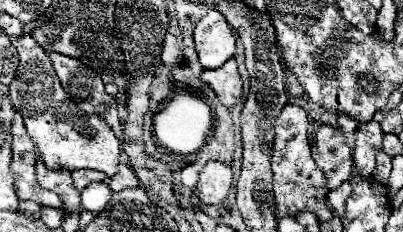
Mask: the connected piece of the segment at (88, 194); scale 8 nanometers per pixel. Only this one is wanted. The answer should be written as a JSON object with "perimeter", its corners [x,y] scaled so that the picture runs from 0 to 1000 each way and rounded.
{"perimeter":[[[226,789],[201,832],[201,884],[211,909],[246,918],[275,866],[275,815],[261,789]]]}

